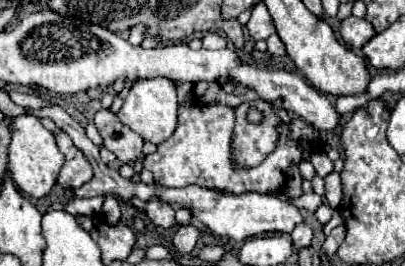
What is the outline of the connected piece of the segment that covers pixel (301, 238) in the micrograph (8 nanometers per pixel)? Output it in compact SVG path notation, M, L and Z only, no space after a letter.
M302 225L302 227L296 227L292 231L292 241L296 245L296 249L304 249L304 247L310 247L312 243L312 229L308 225Z

